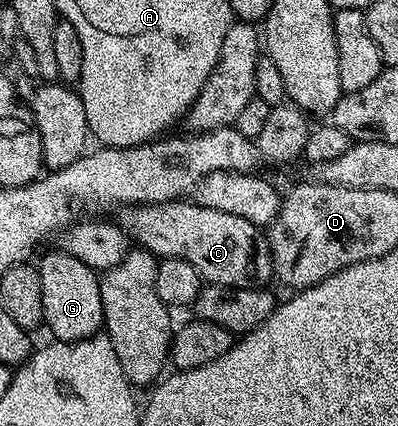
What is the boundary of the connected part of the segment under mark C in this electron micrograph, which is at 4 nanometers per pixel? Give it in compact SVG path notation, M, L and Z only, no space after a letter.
M190 199L155 205L127 205L119 208L117 213L117 225L135 246L146 249L159 259L175 257L192 263L203 282L229 289L248 289L265 286L266 280L274 277L274 256L270 253L267 234L259 226L248 223L248 219L240 219L240 215L228 215L228 211L216 211L216 207L204 207Z

